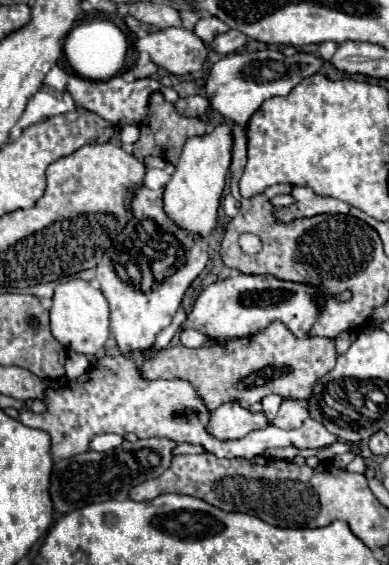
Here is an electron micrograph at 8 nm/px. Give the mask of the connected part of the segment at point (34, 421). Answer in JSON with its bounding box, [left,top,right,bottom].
[21,354,337,458]

